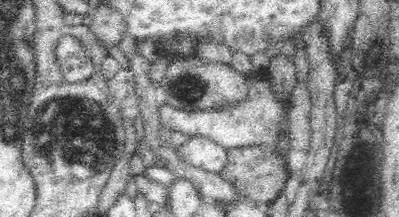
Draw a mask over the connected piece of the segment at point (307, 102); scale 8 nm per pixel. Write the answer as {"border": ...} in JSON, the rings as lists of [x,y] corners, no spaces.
{"border":[[[297,81],[289,95],[290,133],[288,135],[290,149],[303,151],[306,154],[312,149],[312,128],[310,111],[312,96],[306,81]]]}

